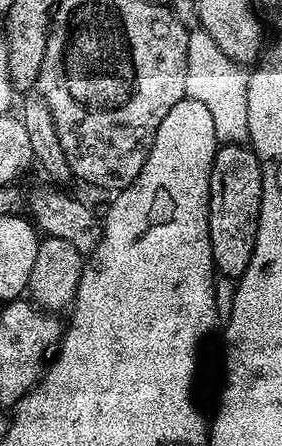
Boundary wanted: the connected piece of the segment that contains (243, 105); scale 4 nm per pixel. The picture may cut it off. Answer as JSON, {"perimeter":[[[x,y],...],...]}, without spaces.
{"perimeter":[[[201,30],[190,32],[188,38],[188,86],[189,99],[201,102],[208,110],[216,130],[219,145],[246,144],[248,134],[248,82],[250,72],[243,65],[237,64],[210,35]]]}

